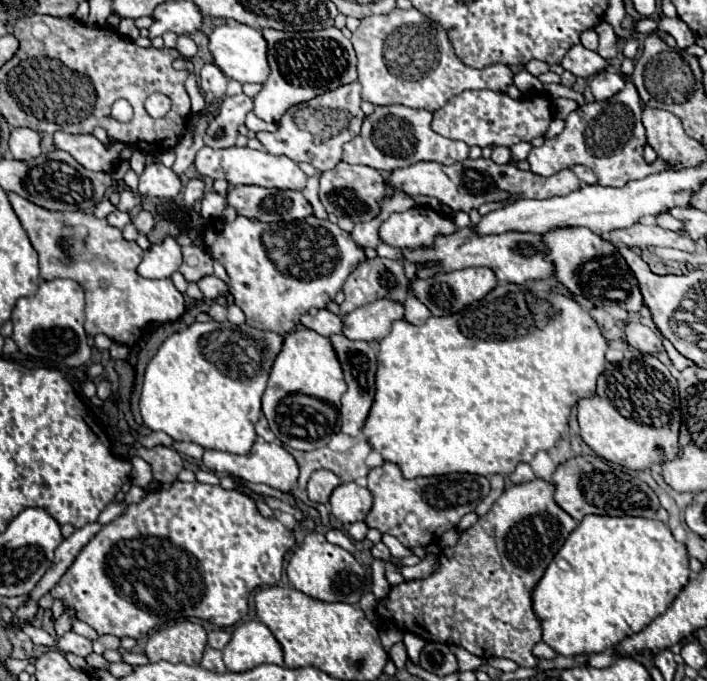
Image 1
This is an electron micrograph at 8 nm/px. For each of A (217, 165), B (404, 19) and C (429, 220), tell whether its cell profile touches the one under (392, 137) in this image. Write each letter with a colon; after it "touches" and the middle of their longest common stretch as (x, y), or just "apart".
A: apart
B: touches (406, 106)
C: apart

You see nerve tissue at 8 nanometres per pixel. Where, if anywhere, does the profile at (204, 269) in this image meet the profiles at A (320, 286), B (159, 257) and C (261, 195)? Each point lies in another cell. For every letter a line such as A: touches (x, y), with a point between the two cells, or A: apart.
A: touches (208, 251)
B: touches (182, 259)
C: apart

